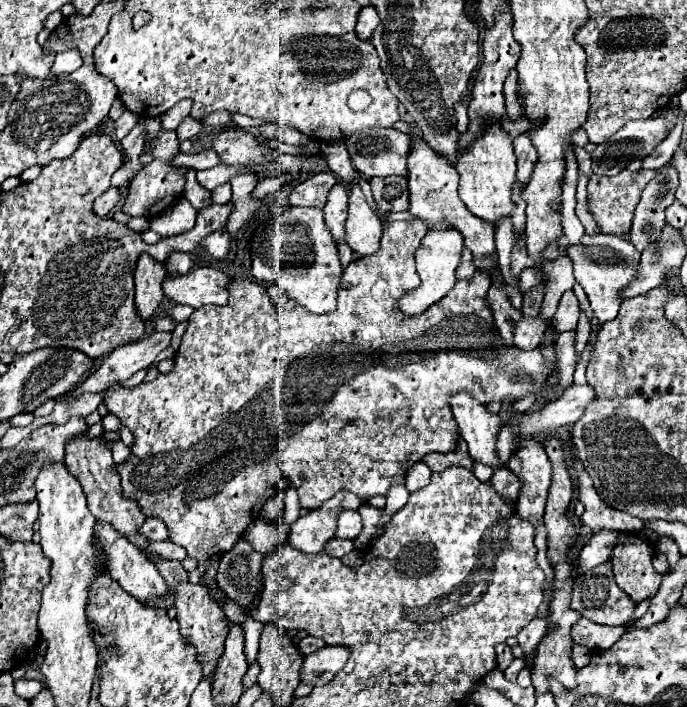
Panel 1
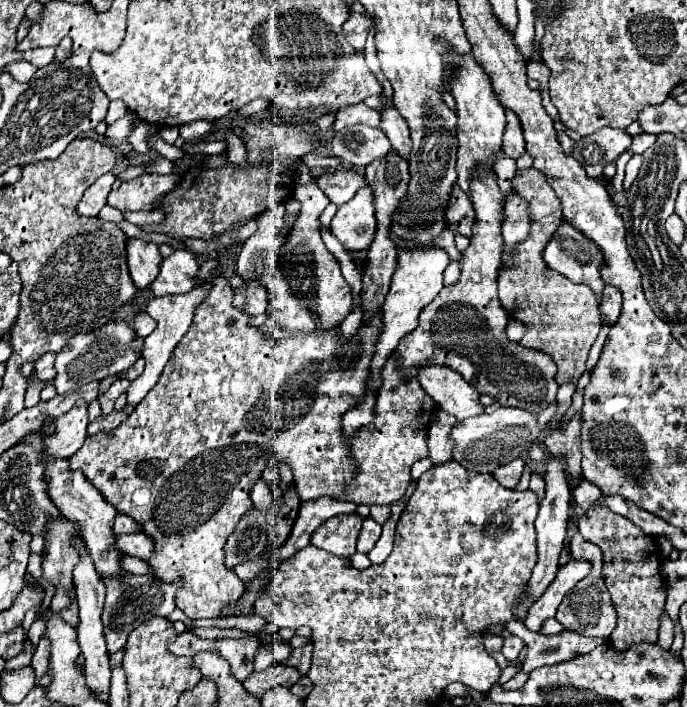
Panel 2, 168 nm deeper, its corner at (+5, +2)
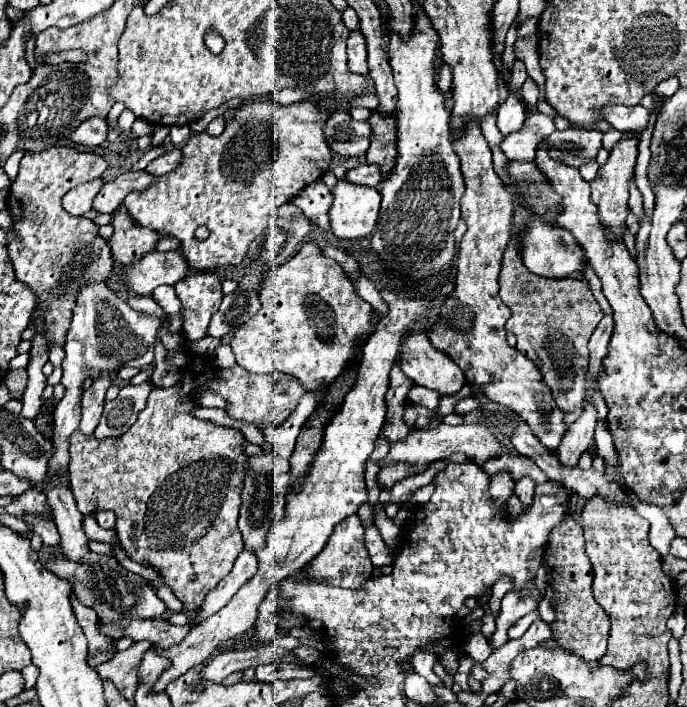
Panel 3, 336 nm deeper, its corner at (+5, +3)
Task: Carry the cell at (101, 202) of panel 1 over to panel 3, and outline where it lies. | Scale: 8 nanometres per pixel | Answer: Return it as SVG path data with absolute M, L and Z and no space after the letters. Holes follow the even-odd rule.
M95 179L95 181L89 181L89 183L83 183L71 191L65 193L63 197L63 209L71 215L83 215L91 209L91 203L95 199L95 193L99 193L103 181L101 179Z

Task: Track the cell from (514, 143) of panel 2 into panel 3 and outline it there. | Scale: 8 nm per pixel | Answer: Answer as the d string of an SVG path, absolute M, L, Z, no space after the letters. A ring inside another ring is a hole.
M509 95L507 101L501 103L497 109L497 127L503 135L519 131L525 119L527 119L527 109L523 99L517 95Z

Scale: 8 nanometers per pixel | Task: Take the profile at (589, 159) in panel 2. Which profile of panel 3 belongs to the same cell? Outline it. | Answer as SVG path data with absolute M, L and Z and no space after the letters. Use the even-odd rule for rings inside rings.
M569 127L565 131L553 131L547 139L543 139L543 143L547 145L551 159L571 167L581 167L597 157L601 133Z

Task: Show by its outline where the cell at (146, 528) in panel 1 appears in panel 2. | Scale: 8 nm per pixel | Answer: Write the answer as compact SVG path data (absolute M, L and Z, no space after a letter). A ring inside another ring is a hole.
M119 512L117 520L115 520L115 532L117 534L133 534L133 532L139 532L139 524Z

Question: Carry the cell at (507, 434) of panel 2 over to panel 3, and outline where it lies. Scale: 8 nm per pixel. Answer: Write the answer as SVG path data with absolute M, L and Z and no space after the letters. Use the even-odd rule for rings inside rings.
M437 425L433 429L421 429L421 431L413 431L409 437L405 437L403 441L397 441L391 445L389 453L377 461L379 467L385 465L409 465L413 469L413 473L423 473L427 465L435 463L435 461L443 461L453 453L465 453L475 457L477 465L483 465L487 459L491 459L491 455L497 451L499 441L491 435L491 431L485 425Z

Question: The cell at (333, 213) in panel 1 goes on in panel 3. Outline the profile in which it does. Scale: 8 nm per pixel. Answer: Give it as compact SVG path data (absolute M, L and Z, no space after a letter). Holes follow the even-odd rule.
M359 165L355 169L351 169L347 175L345 175L347 181L355 181L357 185L369 185L369 187L375 187L379 181L381 181L381 167L379 165Z

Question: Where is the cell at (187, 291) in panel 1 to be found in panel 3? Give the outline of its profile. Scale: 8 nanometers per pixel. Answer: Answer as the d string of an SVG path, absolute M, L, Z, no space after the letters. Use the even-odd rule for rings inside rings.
M151 251L133 265L121 267L123 283L139 295L151 295L157 285L175 285L185 277L187 263L179 251Z

